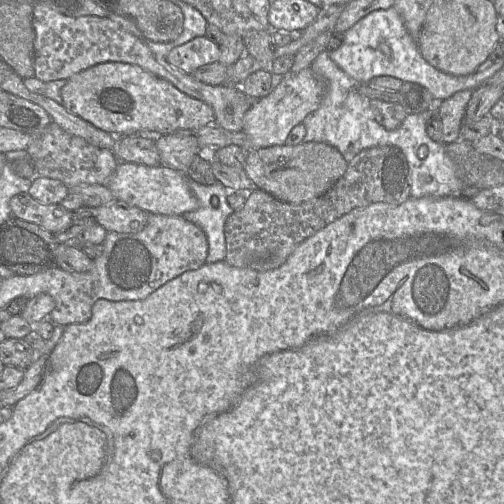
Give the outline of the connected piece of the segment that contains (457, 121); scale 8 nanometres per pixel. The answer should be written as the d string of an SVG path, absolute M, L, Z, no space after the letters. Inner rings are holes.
M462 90L451 97L437 101L438 114L442 121L442 143L449 144L460 139L466 107L474 90Z

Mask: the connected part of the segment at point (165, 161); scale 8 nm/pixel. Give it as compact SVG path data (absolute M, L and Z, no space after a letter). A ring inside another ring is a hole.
M181 130L162 135L156 141L160 165L186 174L193 157L201 150L195 131Z

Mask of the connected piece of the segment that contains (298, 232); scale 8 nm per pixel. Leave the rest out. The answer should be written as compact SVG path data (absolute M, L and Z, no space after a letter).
M396 146L371 147L349 163L344 175L322 196L291 204L255 189L243 207L234 211L224 225L226 256L230 266L267 271L278 268L295 248L353 209L375 203L403 203L411 197L409 166L405 154Z

